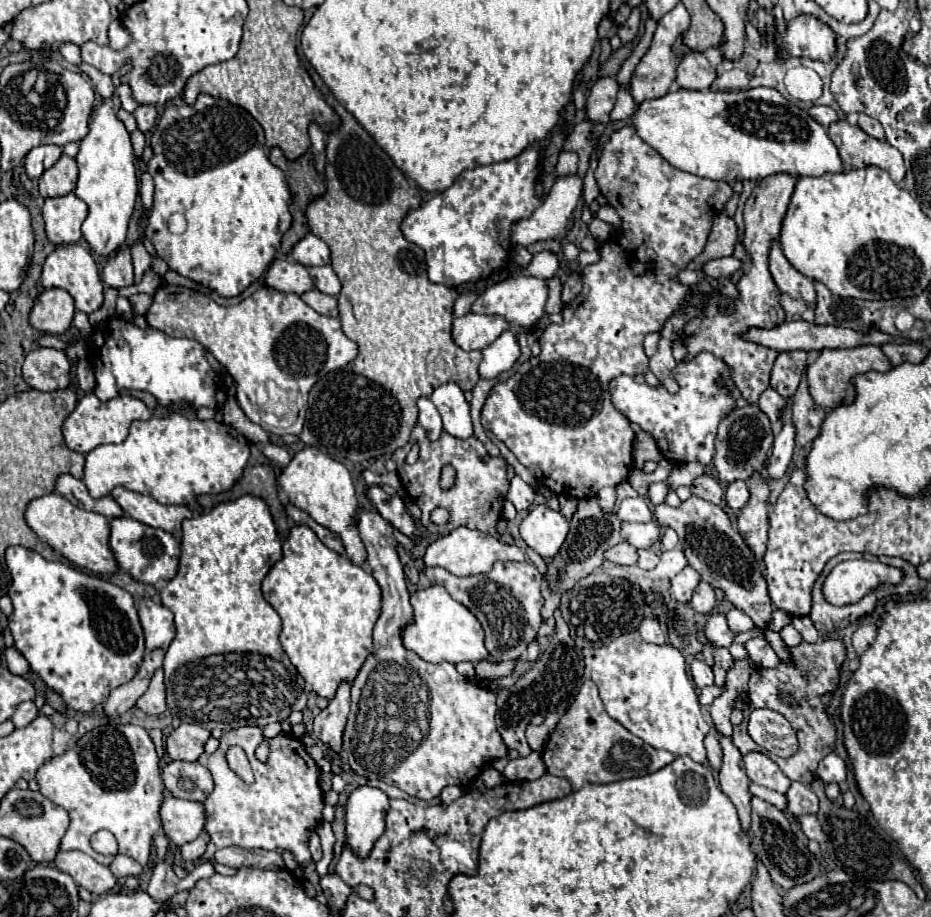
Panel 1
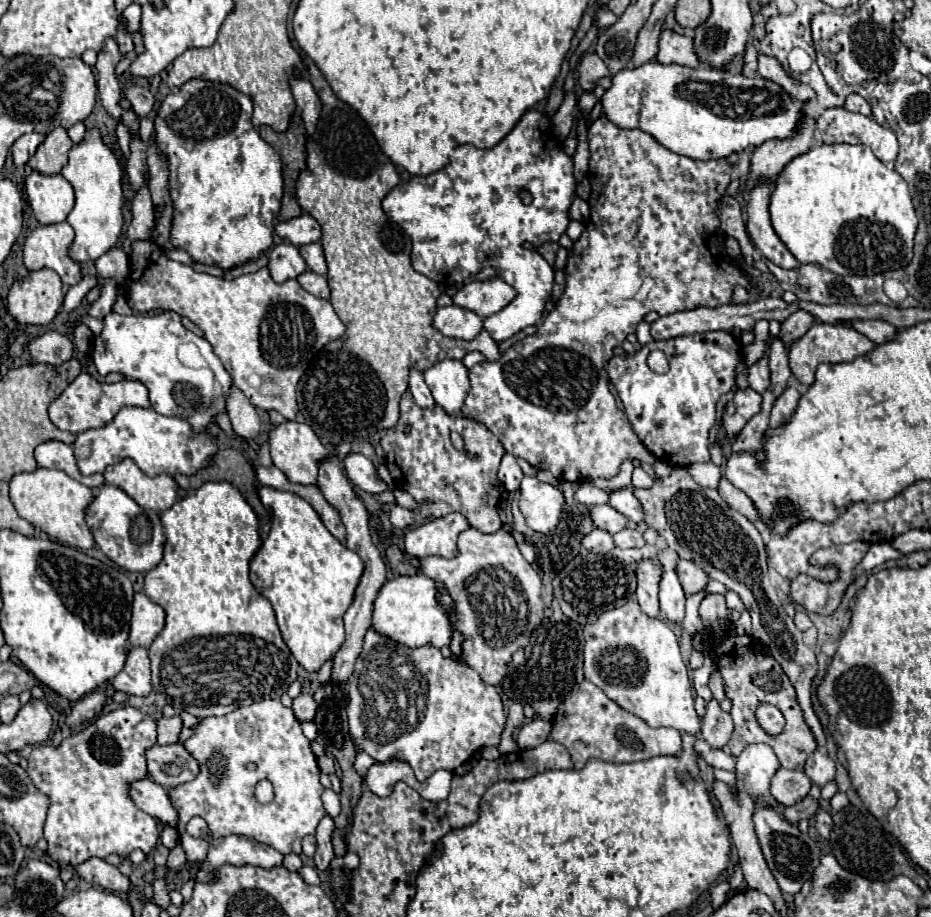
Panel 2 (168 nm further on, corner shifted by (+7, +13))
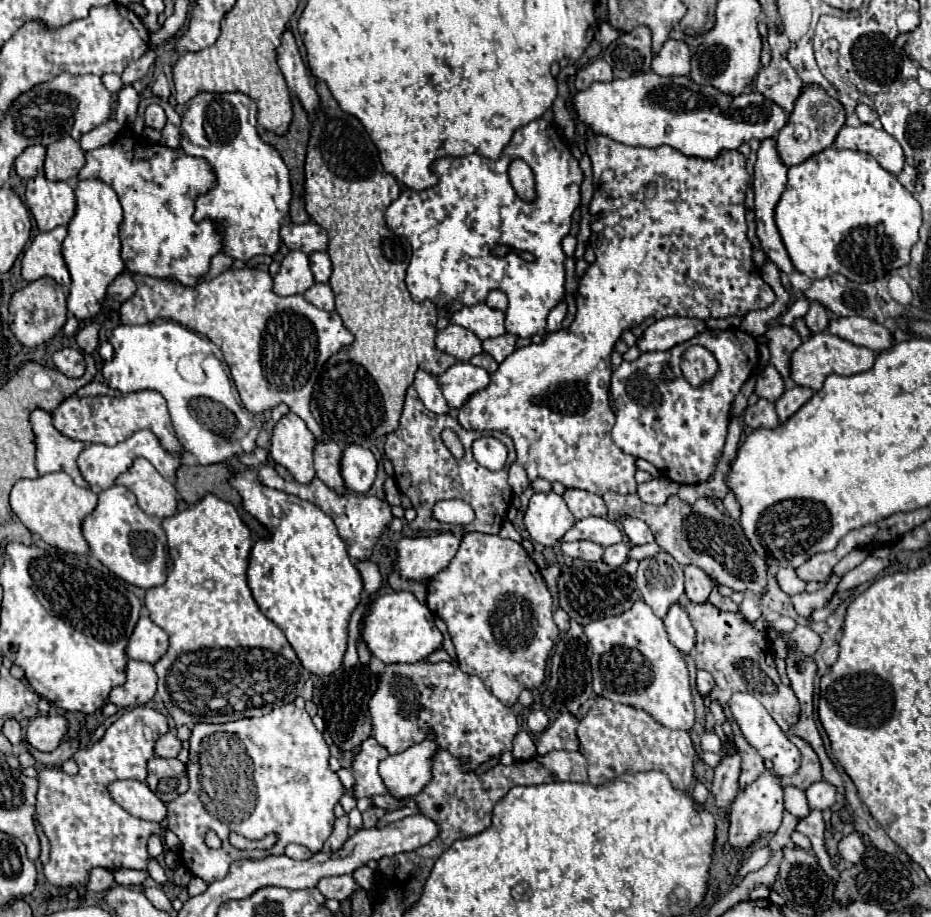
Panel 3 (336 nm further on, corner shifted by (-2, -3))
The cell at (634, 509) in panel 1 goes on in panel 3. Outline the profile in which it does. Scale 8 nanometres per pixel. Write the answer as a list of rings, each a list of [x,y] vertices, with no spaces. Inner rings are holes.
[[[625,518],[623,520],[623,532],[625,536],[629,538],[629,542],[635,546],[635,544],[647,544],[647,542],[653,542],[653,534],[649,530],[649,526],[639,520],[639,518]]]

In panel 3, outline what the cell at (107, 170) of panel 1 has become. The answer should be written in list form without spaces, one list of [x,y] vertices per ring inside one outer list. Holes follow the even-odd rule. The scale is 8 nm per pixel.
[[[81,180],[75,190],[77,206],[69,222],[69,234],[63,242],[63,258],[71,274],[71,288],[67,296],[69,312],[79,320],[93,320],[103,306],[107,286],[123,272],[119,224],[123,220],[123,210],[117,194],[101,180]]]

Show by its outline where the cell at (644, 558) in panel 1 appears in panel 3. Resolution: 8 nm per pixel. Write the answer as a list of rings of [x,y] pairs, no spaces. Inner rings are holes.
[[[623,542],[607,546],[603,552],[603,562],[609,566],[621,566],[627,562],[627,552],[629,552],[629,546]]]

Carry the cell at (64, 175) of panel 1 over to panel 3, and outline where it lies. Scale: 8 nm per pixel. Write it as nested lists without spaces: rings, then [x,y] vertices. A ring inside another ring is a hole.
[[[63,136],[61,140],[47,146],[45,158],[45,176],[49,180],[69,180],[75,178],[77,172],[85,164],[85,152],[79,142],[71,136]]]

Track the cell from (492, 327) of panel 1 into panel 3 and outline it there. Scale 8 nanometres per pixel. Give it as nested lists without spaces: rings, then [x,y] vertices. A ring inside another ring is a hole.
[[[449,324],[445,330],[437,332],[437,348],[461,362],[483,352],[481,340],[477,340],[477,336],[471,330],[455,324]]]

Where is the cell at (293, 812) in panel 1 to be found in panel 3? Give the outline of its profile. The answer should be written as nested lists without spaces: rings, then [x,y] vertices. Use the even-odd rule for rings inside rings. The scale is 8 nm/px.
[[[283,704],[281,708],[273,708],[269,714],[261,718],[241,718],[225,724],[199,722],[191,728],[189,742],[189,790],[185,794],[179,794],[173,802],[169,802],[167,826],[181,840],[179,862],[193,876],[199,876],[203,882],[211,884],[227,876],[231,862],[241,858],[265,858],[273,854],[283,854],[289,842],[303,844],[313,852],[319,852],[323,848],[335,820],[333,806],[345,794],[345,788],[339,776],[329,768],[329,746],[323,734],[315,728],[305,708],[297,708],[295,704]],[[209,830],[213,830],[223,842],[221,850],[207,848],[205,834]],[[231,832],[237,832],[249,840],[261,840],[269,832],[277,832],[279,840],[271,850],[237,850],[229,844]]]

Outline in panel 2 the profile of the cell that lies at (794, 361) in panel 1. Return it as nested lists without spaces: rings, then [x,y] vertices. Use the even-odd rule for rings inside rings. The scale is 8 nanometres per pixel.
[[[798,310],[788,320],[782,322],[782,328],[780,328],[778,338],[786,344],[786,350],[790,350],[790,346],[794,344],[794,340],[802,338],[812,324],[814,324],[812,322],[812,316],[808,316],[808,312],[800,312]]]

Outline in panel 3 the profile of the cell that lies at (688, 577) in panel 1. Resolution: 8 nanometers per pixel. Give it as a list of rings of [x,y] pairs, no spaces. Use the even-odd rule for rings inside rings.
[[[673,604],[665,616],[665,628],[669,634],[669,640],[675,648],[679,648],[681,654],[689,654],[695,646],[695,628],[691,626],[691,620],[687,612],[681,608],[681,604]]]

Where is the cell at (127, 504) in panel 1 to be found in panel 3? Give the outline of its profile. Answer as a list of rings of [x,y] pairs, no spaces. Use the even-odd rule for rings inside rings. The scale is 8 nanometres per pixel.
[[[135,458],[133,466],[117,478],[117,484],[127,486],[135,496],[139,508],[157,518],[167,518],[177,512],[177,490],[173,482],[161,476],[145,458]]]

